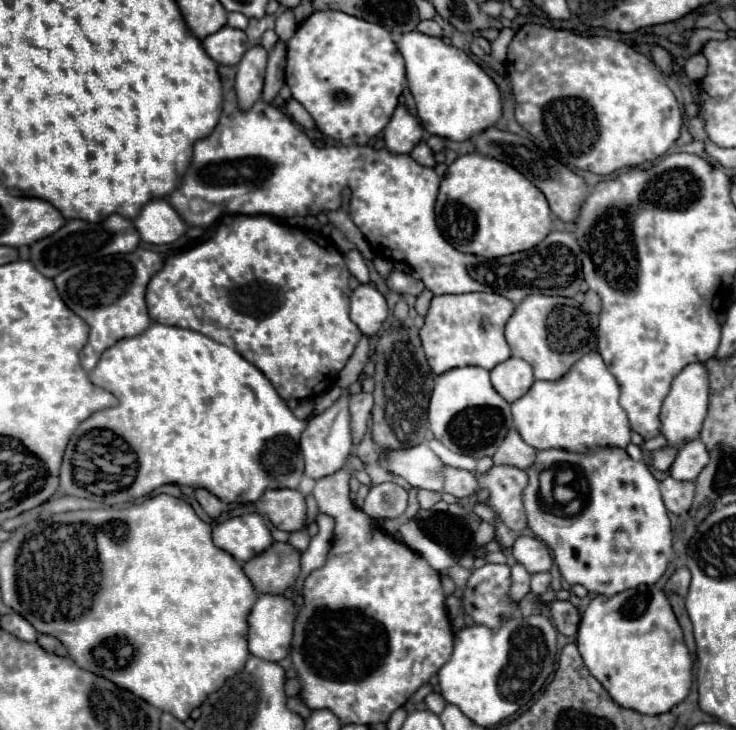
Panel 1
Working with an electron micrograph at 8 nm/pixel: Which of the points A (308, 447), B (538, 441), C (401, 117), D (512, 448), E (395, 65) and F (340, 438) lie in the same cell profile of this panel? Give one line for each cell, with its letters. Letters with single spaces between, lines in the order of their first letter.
A F
B
C
D
E

